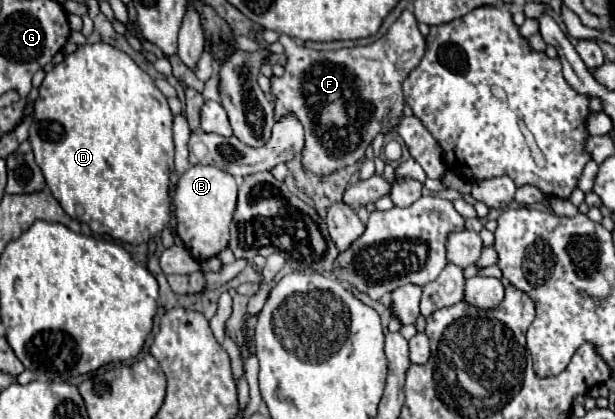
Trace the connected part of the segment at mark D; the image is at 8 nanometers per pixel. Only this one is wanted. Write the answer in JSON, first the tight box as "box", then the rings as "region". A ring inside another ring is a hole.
{"box":[30,42,174,244],"region":[[[104,42],[84,44],[76,52],[68,54],[52,70],[48,70],[46,78],[40,86],[40,96],[38,96],[36,106],[34,106],[34,120],[30,124],[30,144],[32,144],[34,156],[36,156],[36,164],[42,168],[44,180],[46,180],[52,196],[60,202],[60,206],[64,208],[64,212],[70,218],[74,218],[82,224],[88,224],[96,234],[108,234],[110,238],[122,240],[128,244],[142,244],[154,236],[158,236],[162,232],[162,228],[170,222],[170,198],[168,198],[170,180],[168,180],[168,176],[170,176],[170,168],[174,168],[172,112],[168,108],[164,94],[154,86],[154,80],[142,68],[138,68],[128,54],[124,54],[124,52],[112,48],[110,44],[104,44]]]}

